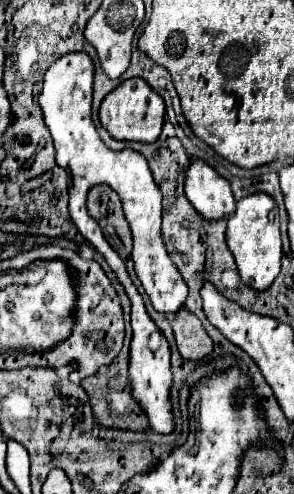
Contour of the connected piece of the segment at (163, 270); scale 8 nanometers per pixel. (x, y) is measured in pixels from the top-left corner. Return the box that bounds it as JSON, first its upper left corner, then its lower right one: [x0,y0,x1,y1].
[38,52,188,314]

